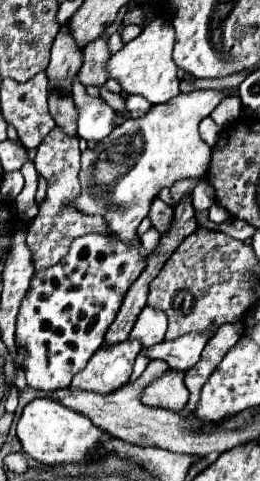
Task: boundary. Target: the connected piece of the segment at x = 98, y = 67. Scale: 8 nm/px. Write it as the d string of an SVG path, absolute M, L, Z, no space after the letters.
M105 36L89 42L83 48L83 66L79 70L79 78L83 86L103 86L109 80L109 72L105 70L105 62L111 58L111 50Z

